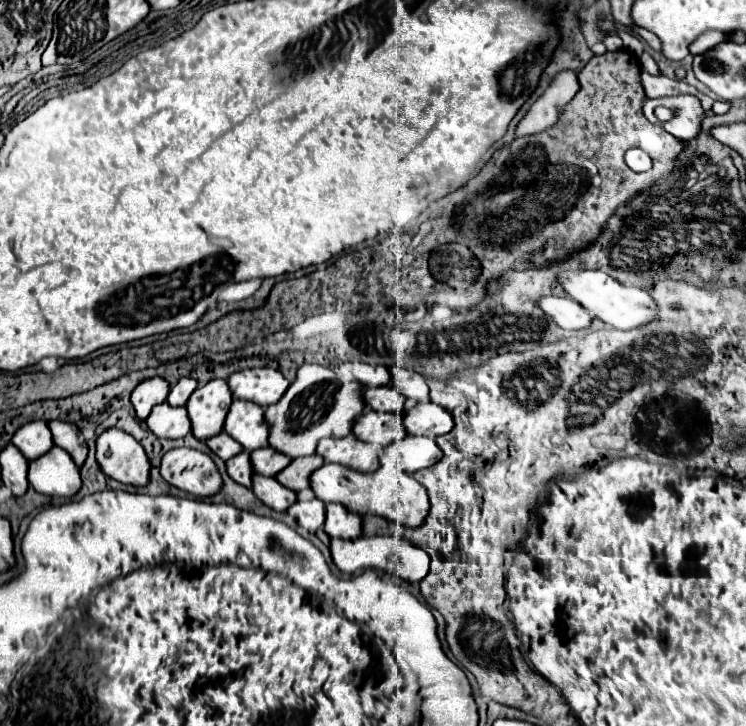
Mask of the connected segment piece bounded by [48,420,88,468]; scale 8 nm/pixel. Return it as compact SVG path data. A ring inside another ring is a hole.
M60 420L48 422L48 426L52 430L54 444L60 446L60 448L64 448L72 456L72 460L76 462L76 466L82 468L82 464L86 460L86 454L88 454L88 446L86 446L86 440L82 438L82 432L74 424L60 422Z

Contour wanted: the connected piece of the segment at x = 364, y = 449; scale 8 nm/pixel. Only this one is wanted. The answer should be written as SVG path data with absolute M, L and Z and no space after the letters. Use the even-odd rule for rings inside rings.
M352 434L340 440L324 438L318 444L316 454L320 454L326 462L336 462L358 472L374 472L378 468L376 448L372 444L356 440Z

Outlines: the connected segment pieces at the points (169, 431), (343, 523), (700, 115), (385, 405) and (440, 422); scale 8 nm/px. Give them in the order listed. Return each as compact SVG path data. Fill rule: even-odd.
M168 402L158 404L146 424L158 438L184 438L190 432L186 408L172 408Z
M326 504L324 530L328 536L354 540L362 534L362 518L340 504Z
M680 94L674 98L660 98L660 100L646 100L644 114L652 124L658 124L658 118L660 118L660 122L664 122L664 130L682 140L696 138L696 134L702 130L702 120L706 116L704 108L700 106L700 100L690 94ZM654 108L656 108L656 114L654 114Z
M392 386L368 388L364 392L364 402L370 410L376 410L376 412L402 414L402 410L404 410L404 396Z
M434 402L416 404L412 410L404 414L404 426L412 436L428 436L438 438L452 430L454 422L448 410Z

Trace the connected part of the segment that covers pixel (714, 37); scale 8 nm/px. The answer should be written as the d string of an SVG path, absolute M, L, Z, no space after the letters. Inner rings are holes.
M708 30L708 32L706 32L706 34L702 34L696 42L692 42L692 44L690 44L690 52L692 52L692 54L702 54L702 52L706 52L706 50L714 48L716 44L724 42L726 38L728 38L726 34L720 34L720 32Z

